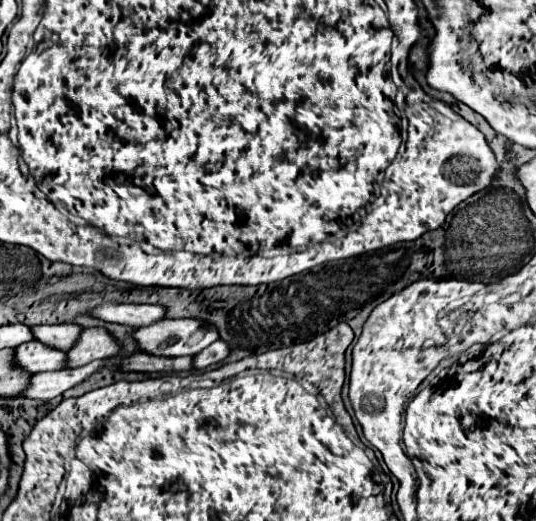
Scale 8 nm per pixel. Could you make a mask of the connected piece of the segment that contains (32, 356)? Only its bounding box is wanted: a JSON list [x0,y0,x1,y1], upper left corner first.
[16,341,68,373]

